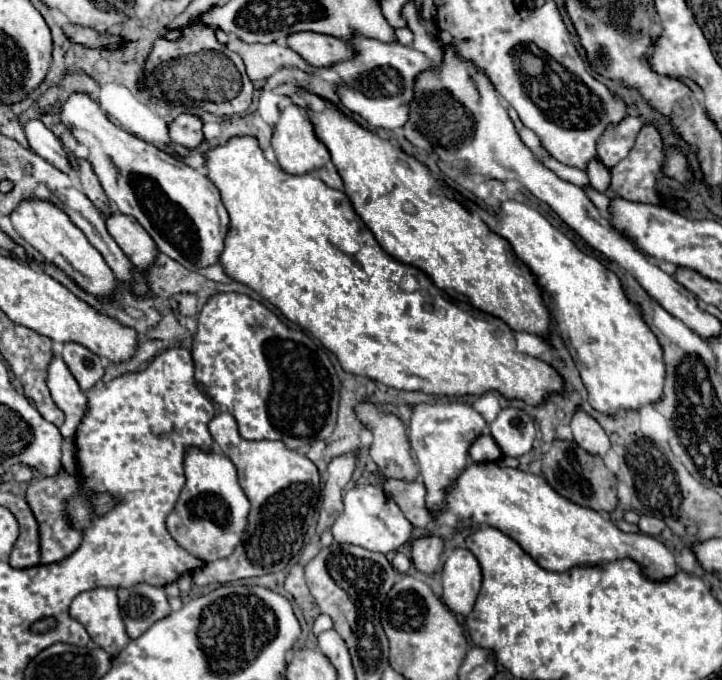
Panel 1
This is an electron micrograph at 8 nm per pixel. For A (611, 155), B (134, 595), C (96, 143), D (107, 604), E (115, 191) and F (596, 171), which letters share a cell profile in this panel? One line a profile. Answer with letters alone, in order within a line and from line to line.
A
B
C E
D
F

